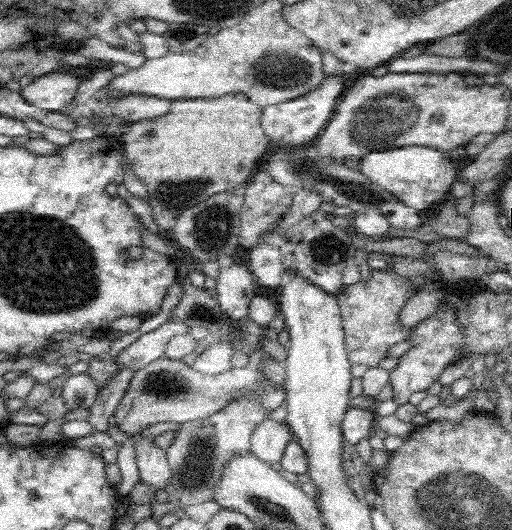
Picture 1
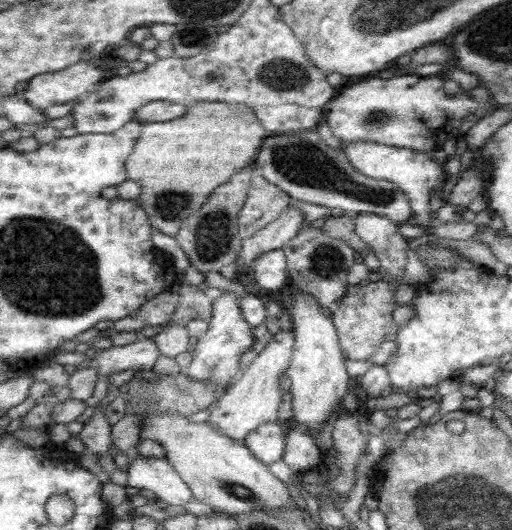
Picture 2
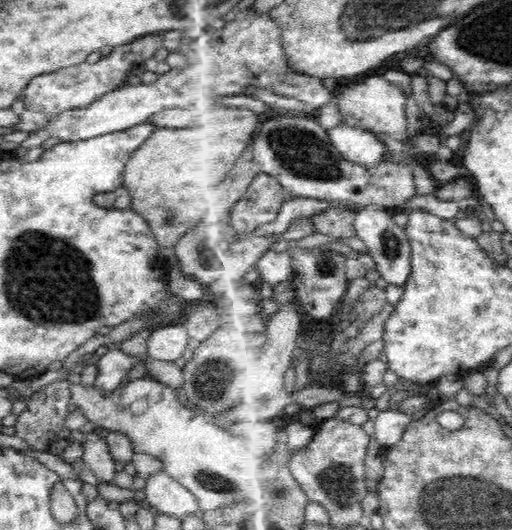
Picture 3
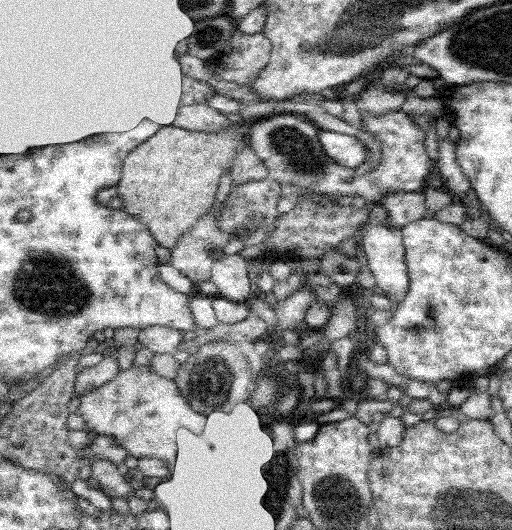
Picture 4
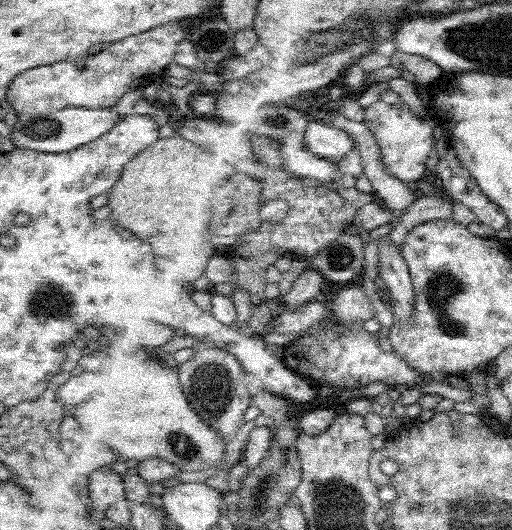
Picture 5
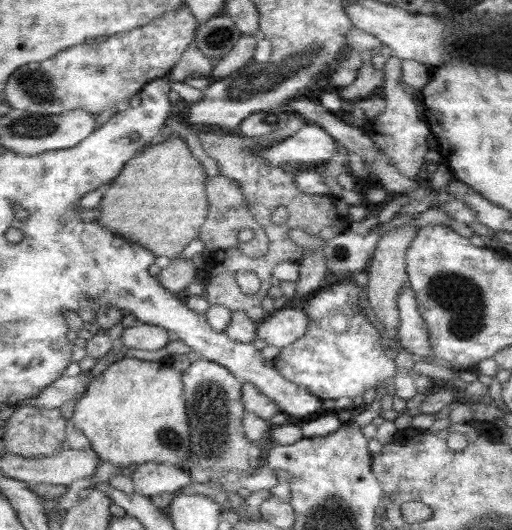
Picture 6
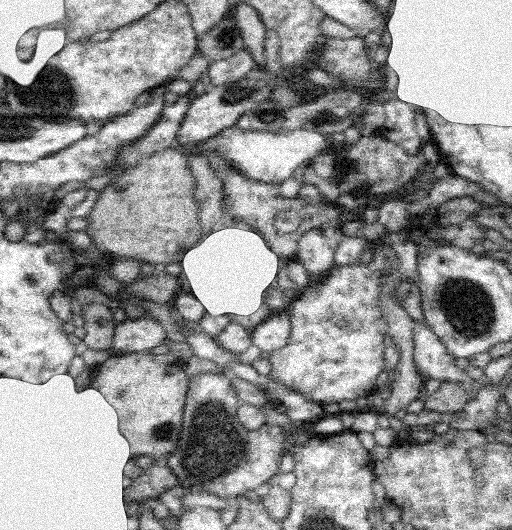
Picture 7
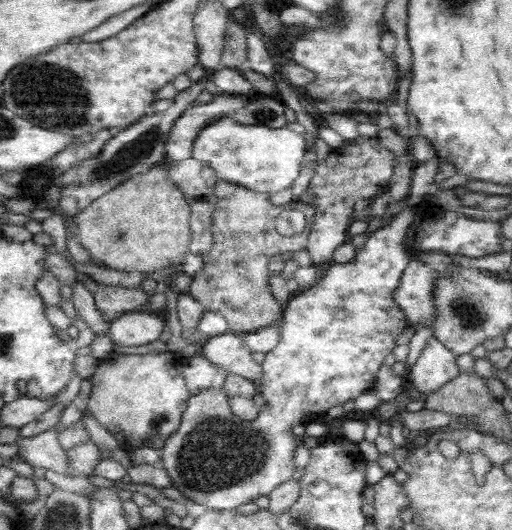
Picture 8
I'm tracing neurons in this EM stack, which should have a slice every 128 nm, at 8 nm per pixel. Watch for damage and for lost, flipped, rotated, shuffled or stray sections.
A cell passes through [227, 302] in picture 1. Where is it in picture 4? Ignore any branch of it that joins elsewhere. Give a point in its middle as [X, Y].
[217, 381]

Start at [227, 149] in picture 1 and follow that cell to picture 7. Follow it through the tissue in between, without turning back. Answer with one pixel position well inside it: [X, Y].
[152, 215]

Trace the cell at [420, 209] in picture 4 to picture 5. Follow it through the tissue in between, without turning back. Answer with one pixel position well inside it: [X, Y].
[398, 197]

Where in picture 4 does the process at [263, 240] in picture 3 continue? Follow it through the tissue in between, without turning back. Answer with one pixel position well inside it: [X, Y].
[230, 275]

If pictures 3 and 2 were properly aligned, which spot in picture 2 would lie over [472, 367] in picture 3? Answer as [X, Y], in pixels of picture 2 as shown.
[472, 372]

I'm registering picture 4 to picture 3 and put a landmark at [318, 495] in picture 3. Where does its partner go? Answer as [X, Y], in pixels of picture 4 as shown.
[318, 500]

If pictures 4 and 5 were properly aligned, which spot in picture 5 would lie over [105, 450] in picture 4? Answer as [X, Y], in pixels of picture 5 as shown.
[103, 444]

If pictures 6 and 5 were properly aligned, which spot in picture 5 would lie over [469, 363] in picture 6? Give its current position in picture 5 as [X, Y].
[471, 359]

